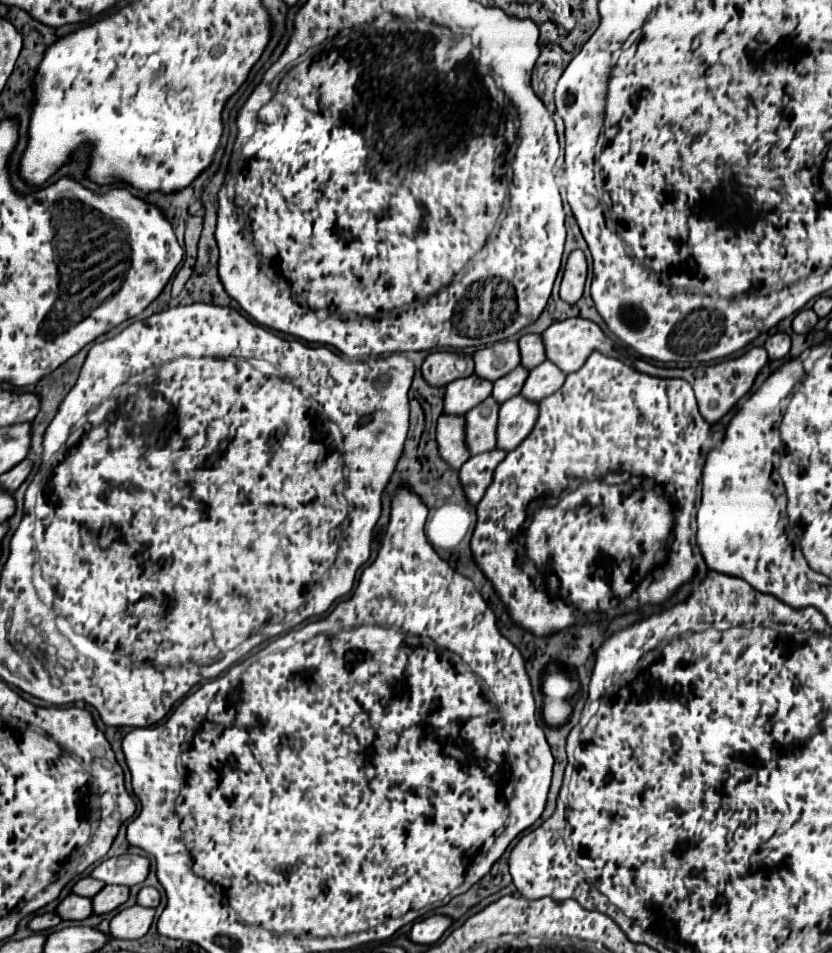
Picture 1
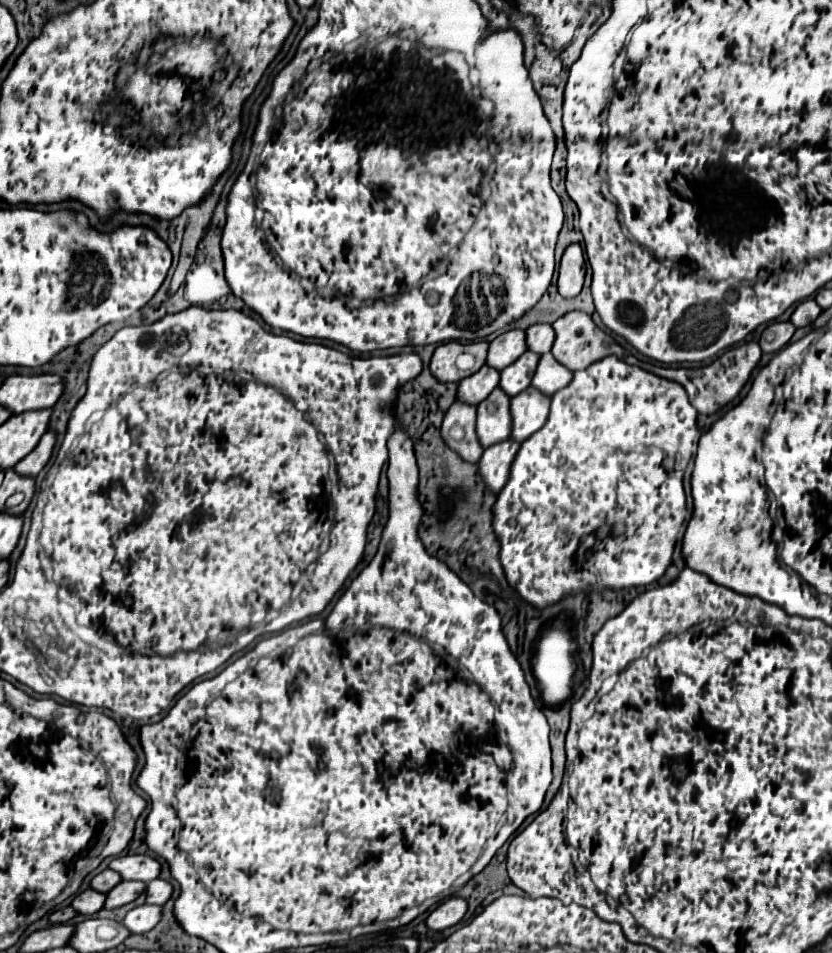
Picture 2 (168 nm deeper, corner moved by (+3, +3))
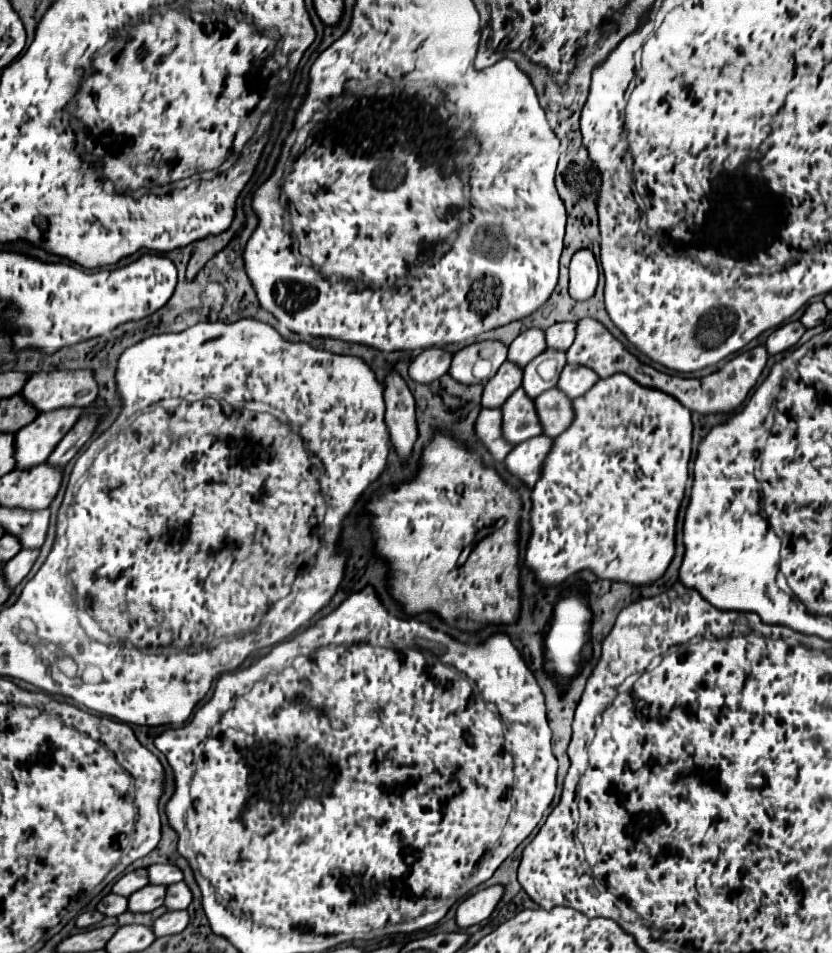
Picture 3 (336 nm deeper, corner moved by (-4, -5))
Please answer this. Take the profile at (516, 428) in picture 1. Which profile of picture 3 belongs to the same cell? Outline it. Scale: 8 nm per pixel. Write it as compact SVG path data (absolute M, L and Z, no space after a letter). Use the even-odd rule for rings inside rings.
M556 388L540 394L534 400L534 406L536 406L538 420L542 424L544 436L556 438L558 434L562 434L566 430L566 426L570 426L570 422L574 418L572 402L566 396L562 396L562 392Z

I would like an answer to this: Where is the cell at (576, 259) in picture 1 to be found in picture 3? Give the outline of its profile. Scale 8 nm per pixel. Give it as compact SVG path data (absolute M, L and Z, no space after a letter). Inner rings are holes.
M578 250L570 262L570 296L574 296L574 300L588 300L594 296L596 284L598 264L592 250Z

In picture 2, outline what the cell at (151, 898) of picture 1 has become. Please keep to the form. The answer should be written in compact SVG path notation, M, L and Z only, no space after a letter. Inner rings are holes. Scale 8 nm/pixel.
M161 878L153 880L147 884L147 904L165 904L171 894L173 894L173 886Z

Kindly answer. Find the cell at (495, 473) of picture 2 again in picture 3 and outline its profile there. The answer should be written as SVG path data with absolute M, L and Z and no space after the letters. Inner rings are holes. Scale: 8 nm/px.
M536 436L514 446L510 454L504 458L506 470L518 480L522 480L528 488L532 488L540 478L542 460L548 454L550 446L552 446L552 438L548 436Z

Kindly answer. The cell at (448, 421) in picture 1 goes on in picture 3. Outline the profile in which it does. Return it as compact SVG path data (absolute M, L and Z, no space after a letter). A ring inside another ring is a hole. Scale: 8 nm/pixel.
M482 408L474 424L476 438L486 446L486 450L492 454L494 460L504 460L504 456L512 450L512 446L500 434L500 422L502 414L498 408L496 410Z

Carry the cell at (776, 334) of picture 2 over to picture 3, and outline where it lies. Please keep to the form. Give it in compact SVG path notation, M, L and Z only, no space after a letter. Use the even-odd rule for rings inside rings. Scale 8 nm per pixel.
M788 322L788 324L782 324L780 328L776 328L768 340L766 340L766 350L768 354L782 354L790 348L794 348L798 344L798 340L802 338L804 334L804 326L800 322Z

